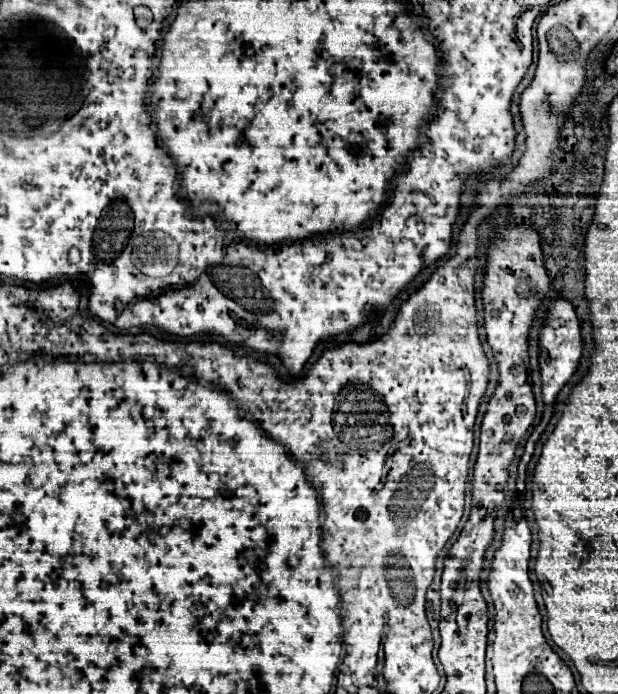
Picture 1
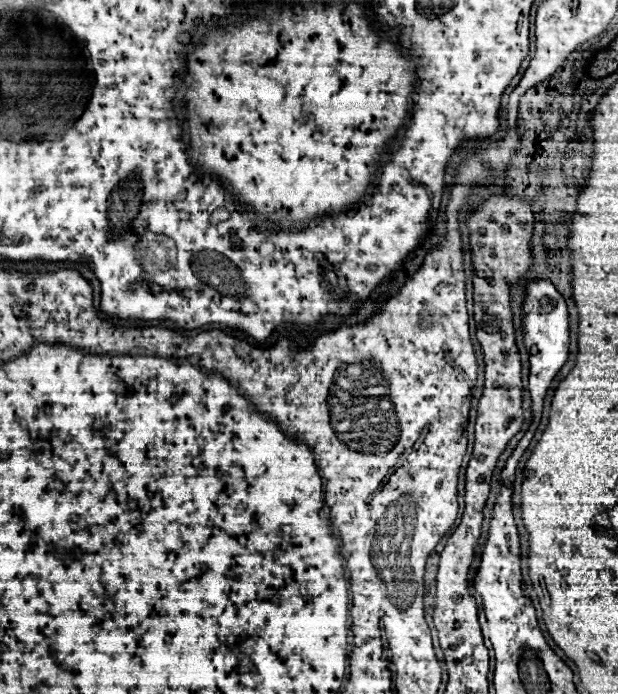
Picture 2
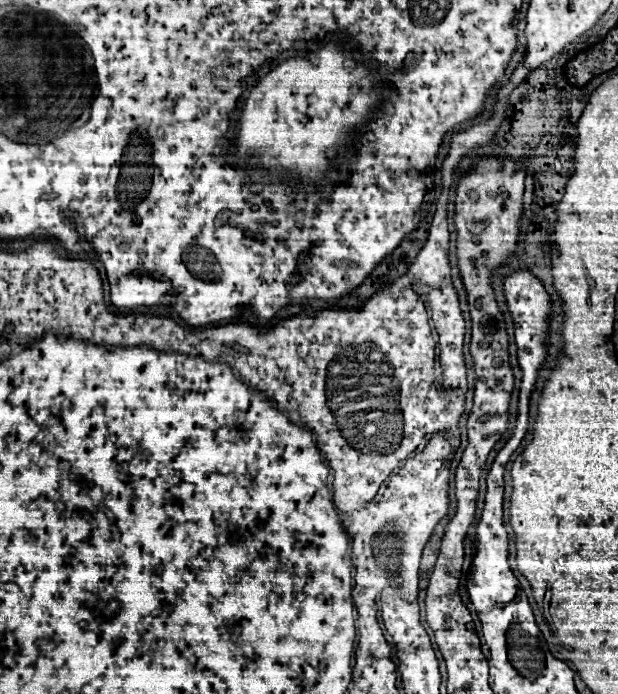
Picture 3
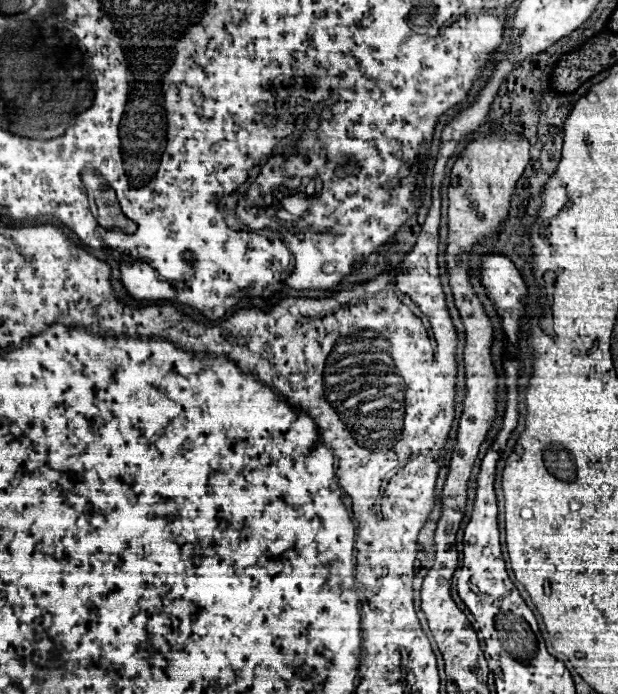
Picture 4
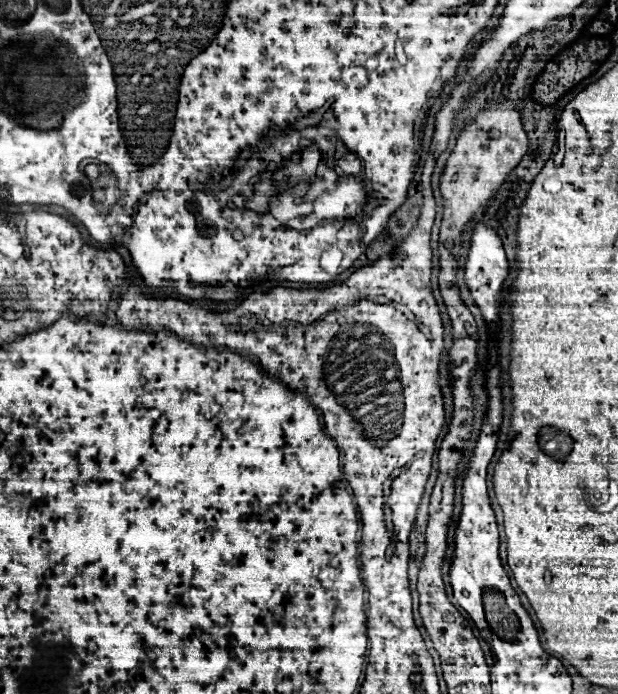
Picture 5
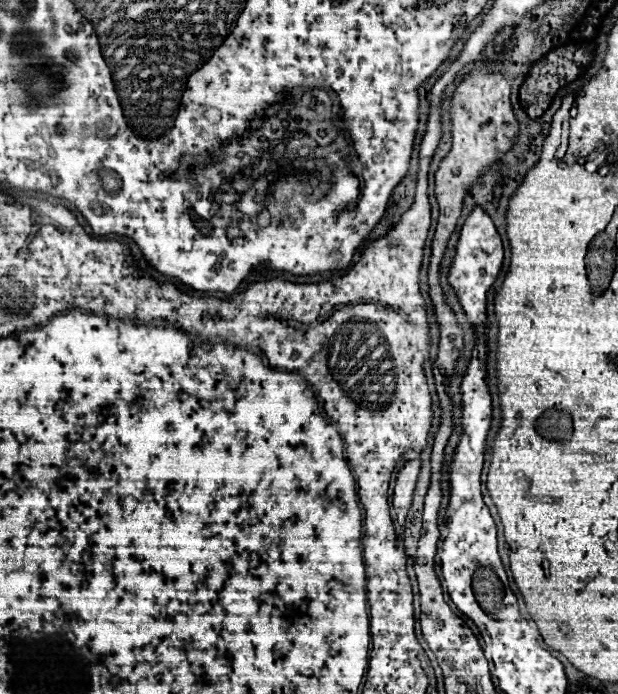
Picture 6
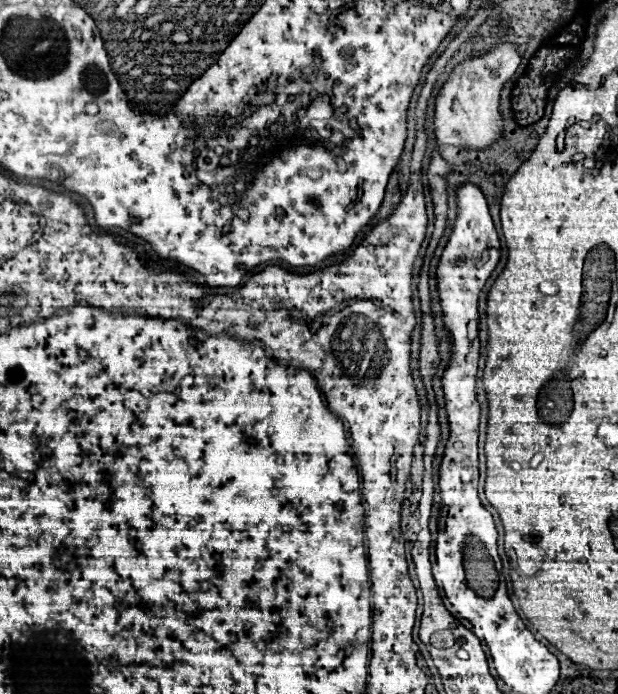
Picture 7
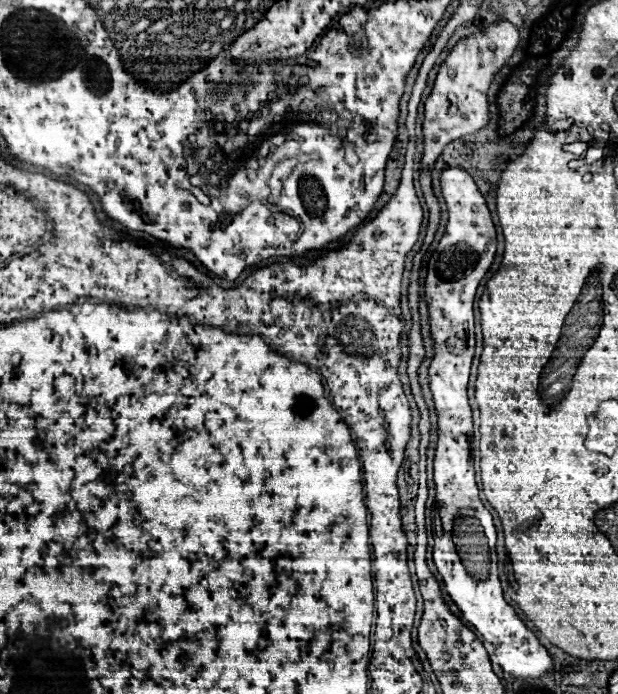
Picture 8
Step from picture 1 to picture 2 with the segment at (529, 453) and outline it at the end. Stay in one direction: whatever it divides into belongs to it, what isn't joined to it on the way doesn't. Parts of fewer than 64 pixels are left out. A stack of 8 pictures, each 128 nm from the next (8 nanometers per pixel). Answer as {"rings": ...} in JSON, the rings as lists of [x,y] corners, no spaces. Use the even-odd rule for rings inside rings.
{"rings":[[[540,280],[540,282],[528,282],[526,284],[526,298],[524,298],[524,342],[530,354],[530,394],[532,394],[532,421],[530,427],[525,432],[508,458],[506,466],[501,475],[504,480],[513,482],[516,476],[517,465],[528,448],[535,432],[541,422],[543,398],[550,388],[550,382],[556,378],[556,374],[562,370],[562,366],[568,360],[568,346],[570,346],[570,318],[568,318],[568,306],[562,294],[554,288],[550,280]]]}

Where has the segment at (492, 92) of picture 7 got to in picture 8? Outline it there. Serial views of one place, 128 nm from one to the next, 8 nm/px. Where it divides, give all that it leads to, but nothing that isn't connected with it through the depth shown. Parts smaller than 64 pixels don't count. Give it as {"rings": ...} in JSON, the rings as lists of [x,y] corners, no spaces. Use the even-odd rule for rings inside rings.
{"rings":[[[502,20],[498,24],[490,24],[484,32],[470,34],[468,38],[460,40],[452,52],[448,54],[446,62],[442,64],[434,90],[430,98],[424,104],[424,122],[422,122],[422,134],[424,134],[424,156],[422,166],[434,168],[438,156],[442,150],[466,136],[476,134],[490,122],[490,110],[488,110],[488,88],[494,80],[494,76],[502,70],[502,66],[512,58],[514,50],[518,46],[518,30]]]}

